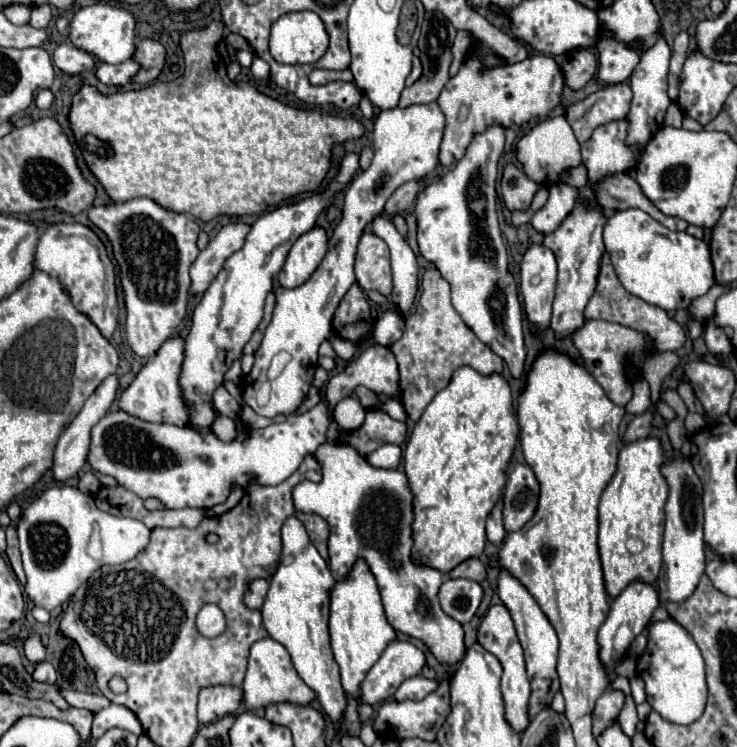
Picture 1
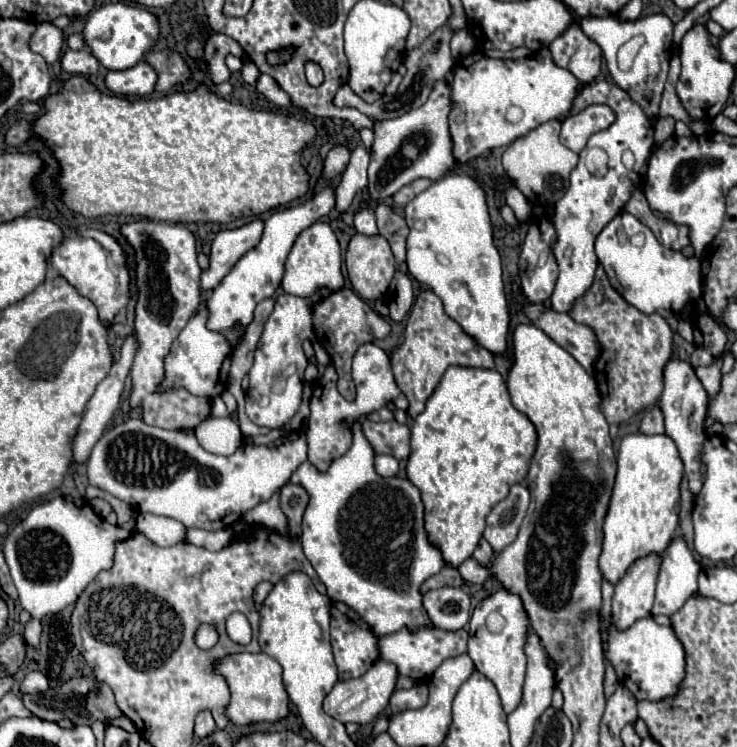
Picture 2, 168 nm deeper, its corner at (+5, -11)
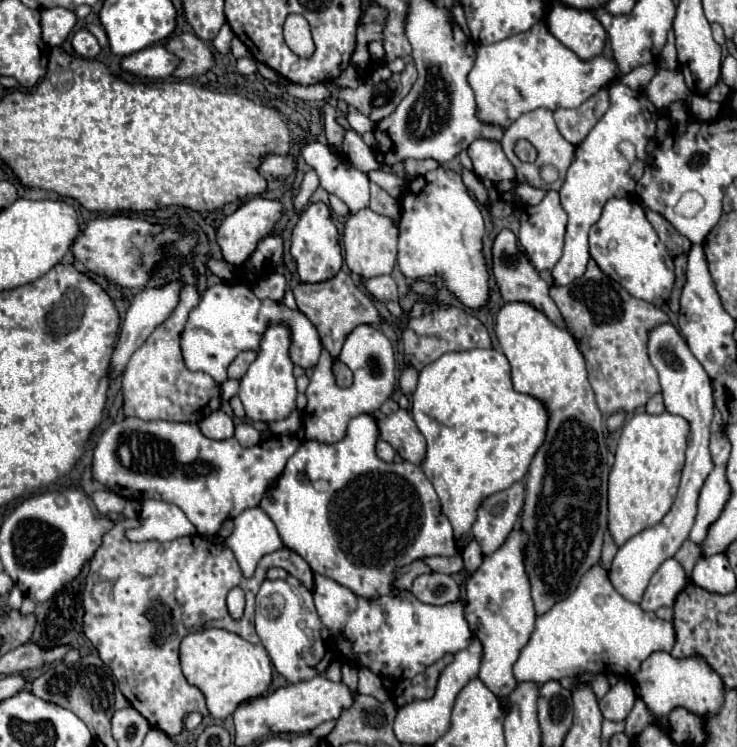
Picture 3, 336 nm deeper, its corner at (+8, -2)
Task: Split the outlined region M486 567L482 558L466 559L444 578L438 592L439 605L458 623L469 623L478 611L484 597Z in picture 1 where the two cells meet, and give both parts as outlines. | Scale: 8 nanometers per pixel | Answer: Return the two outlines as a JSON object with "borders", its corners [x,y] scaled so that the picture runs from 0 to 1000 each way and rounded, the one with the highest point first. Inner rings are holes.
{"borders":[[[[638,747],[624,754],[607,768],[607,774],[639,775],[657,783],[659,780],[659,755],[654,747]]],[[[604,772],[594,799],[605,823],[621,834],[636,834],[654,807],[655,783],[639,775]]]]}

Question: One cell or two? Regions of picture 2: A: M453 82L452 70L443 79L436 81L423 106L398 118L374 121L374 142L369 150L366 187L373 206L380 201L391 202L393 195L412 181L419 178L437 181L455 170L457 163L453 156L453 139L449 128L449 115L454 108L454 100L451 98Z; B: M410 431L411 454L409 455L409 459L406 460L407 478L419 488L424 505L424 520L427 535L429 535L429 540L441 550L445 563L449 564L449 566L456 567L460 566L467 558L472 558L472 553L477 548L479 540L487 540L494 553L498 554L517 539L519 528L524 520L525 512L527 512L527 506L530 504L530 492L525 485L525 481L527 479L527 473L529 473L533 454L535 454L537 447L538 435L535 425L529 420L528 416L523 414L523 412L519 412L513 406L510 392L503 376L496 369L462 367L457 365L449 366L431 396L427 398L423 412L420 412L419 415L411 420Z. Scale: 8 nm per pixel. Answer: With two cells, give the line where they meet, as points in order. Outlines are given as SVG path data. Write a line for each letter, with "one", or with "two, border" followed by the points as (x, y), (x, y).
A: one
B: two, border (524, 483), (516, 483), (488, 512), (485, 517), (482, 538)

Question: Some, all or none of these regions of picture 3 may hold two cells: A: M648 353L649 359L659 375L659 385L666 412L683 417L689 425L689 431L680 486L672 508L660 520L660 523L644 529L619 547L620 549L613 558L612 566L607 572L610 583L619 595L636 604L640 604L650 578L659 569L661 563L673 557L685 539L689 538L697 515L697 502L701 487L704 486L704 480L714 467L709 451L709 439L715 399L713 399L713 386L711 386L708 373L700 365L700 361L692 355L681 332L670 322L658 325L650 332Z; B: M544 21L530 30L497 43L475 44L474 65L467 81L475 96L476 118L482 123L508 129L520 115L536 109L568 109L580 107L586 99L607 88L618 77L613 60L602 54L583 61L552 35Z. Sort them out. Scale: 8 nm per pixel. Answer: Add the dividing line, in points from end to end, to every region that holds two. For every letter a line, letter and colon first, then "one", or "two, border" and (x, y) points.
A: one
B: one

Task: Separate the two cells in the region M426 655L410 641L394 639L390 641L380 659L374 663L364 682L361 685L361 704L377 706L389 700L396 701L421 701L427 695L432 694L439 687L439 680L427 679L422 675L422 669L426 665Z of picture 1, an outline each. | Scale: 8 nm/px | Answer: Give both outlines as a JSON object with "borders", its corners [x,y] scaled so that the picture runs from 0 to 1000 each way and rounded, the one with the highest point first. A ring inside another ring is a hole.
{"borders":[[[[539,854],[529,858],[521,873],[517,874],[516,882],[502,894],[491,913],[490,942],[506,944],[510,949],[518,941],[533,937],[540,918],[555,906],[571,905],[578,889],[578,877],[562,861]]],[[[574,905],[555,906],[550,909],[533,932],[537,938],[571,938],[579,930],[586,929],[596,920],[596,910],[579,909]]]]}

